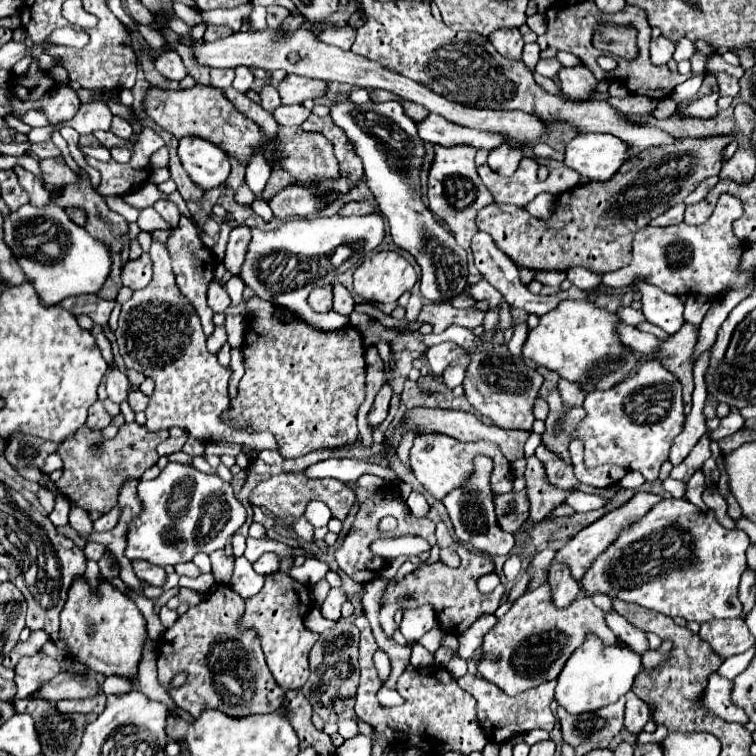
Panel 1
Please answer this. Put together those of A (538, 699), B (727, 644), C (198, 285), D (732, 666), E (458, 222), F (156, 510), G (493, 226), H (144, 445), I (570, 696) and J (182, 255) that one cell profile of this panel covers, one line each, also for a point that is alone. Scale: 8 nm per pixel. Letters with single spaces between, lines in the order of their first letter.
A
B
C J
D
E
F
G
H
I

